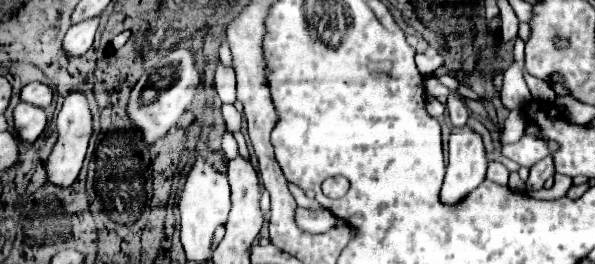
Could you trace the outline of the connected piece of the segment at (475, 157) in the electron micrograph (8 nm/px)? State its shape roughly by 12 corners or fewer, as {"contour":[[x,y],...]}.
{"contour":[[452,128],[440,202],[458,204],[484,182],[482,138]]}

